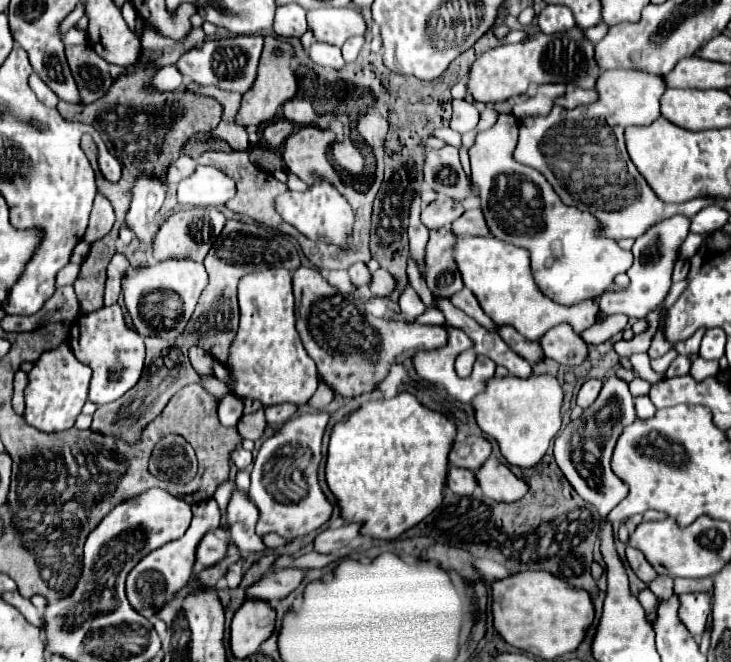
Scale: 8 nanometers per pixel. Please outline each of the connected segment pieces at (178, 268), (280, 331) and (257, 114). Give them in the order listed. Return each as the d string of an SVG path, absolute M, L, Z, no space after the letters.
M169 259L157 265L145 265L127 271L121 279L121 291L125 307L133 321L133 329L143 337L157 333L167 341L177 341L183 335L187 323L191 321L191 315L205 285L207 273L203 263L187 259Z
M283 267L256 270L239 281L237 297L241 321L227 357L227 369L233 375L233 393L241 399L257 399L265 407L279 403L303 405L317 391L321 381L295 329L291 273L278 268Z
M267 35L263 53L259 59L259 67L257 67L257 79L251 85L251 89L243 93L241 107L235 115L237 125L247 127L247 125L261 125L261 123L271 121L277 109L283 105L283 101L289 101L295 95L295 91L297 91L297 81L295 81L293 71L289 69L289 53L283 51L283 43L279 41L279 37Z

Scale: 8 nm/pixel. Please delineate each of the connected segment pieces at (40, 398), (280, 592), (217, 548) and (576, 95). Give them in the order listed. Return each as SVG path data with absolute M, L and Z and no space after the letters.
M67 343L55 349L43 351L29 371L29 383L25 387L25 421L41 431L65 431L73 427L83 403L87 401L87 387L91 379L91 369L77 361Z
M281 569L263 575L255 583L251 583L245 591L245 599L263 599L269 603L277 603L287 597L303 579L303 571L299 569Z
M209 531L209 533L205 533L205 537L197 545L197 553L195 553L197 562L195 560L193 566L194 575L210 567L204 565L215 565L225 555L227 543L229 543L229 539L221 531Z
M575 87L575 89L567 91L565 95L557 97L555 99L555 105L561 105L565 109L573 109L573 107L579 107L581 103L591 103L591 101L595 101L595 91L593 89Z

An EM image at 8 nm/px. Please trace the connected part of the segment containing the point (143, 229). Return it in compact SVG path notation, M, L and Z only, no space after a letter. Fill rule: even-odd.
M137 175L131 187L131 207L127 211L127 227L135 237L151 247L151 241L159 229L157 211L165 199L165 187L157 175Z

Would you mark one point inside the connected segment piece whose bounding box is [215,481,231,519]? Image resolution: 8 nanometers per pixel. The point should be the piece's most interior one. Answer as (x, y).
(222, 495)

